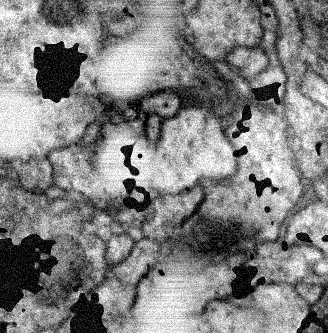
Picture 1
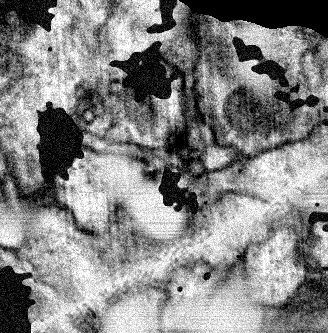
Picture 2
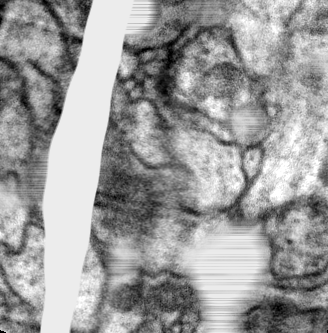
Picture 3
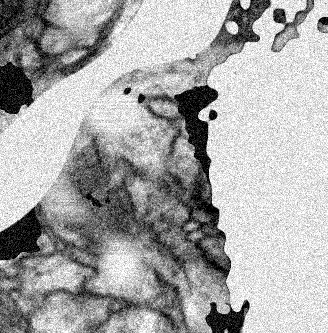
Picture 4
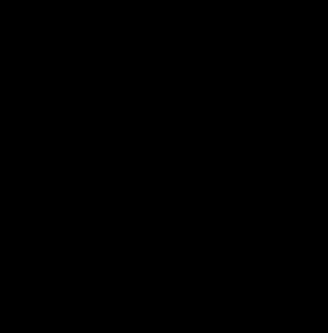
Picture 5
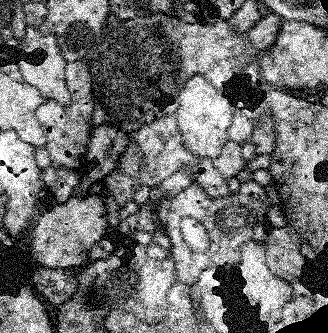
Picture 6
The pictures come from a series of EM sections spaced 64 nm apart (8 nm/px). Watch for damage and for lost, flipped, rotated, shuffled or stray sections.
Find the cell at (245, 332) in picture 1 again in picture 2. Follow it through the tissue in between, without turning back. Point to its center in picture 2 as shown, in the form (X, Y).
(273, 272)

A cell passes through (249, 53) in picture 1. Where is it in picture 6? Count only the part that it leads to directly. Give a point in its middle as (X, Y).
(262, 36)

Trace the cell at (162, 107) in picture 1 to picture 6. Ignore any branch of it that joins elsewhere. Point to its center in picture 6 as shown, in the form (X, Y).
(241, 128)

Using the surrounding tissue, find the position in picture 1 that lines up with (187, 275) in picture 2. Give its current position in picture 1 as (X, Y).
(261, 256)

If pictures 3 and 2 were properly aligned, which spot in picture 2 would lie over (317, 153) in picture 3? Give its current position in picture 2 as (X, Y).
(15, 91)

